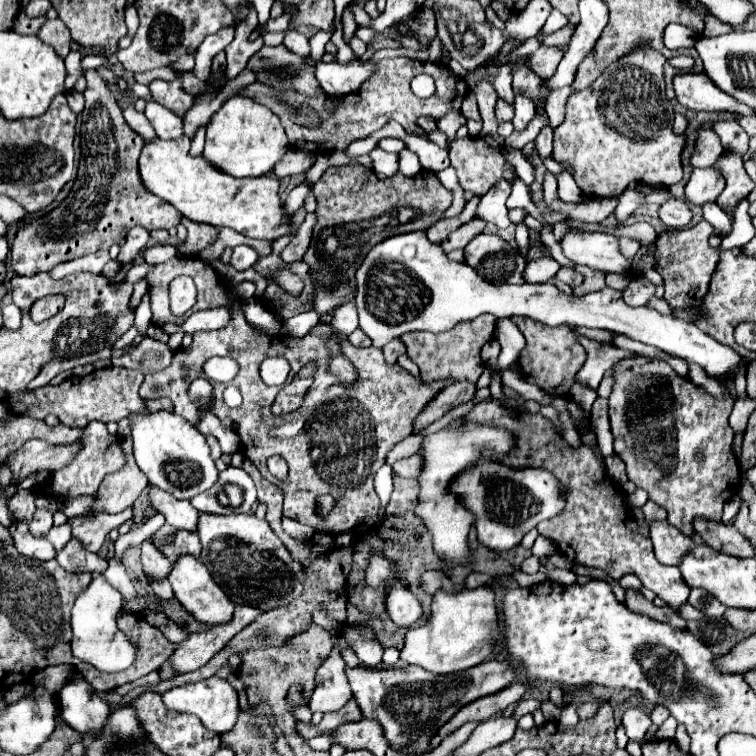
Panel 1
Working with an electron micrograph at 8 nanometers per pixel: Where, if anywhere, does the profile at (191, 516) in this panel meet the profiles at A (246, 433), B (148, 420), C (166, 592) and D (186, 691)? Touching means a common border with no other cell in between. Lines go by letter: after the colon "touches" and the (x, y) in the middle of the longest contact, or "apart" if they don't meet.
A: apart
B: touches (170, 493)
C: apart
D: apart

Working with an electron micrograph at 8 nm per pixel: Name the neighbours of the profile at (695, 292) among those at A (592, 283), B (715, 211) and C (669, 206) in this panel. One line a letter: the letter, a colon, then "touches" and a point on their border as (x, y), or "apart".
A: apart
B: touches (709, 224)
C: touches (676, 228)

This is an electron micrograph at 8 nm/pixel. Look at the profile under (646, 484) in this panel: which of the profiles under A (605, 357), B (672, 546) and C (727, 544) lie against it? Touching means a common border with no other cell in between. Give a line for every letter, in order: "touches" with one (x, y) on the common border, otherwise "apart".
A: touches (620, 359)
B: touches (677, 528)
C: touches (702, 518)

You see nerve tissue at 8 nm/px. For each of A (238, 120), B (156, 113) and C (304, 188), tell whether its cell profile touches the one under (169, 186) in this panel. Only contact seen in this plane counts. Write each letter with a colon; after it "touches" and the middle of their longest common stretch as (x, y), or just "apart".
A: touches (228, 173)
B: touches (170, 139)
C: touches (284, 211)

